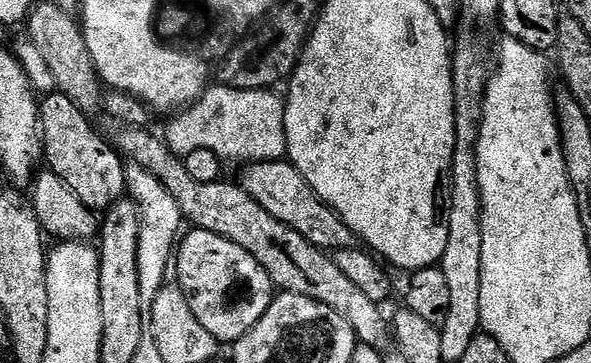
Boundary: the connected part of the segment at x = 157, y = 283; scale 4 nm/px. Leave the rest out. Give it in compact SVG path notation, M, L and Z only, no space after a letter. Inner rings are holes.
M131 163L125 167L124 184L129 199L136 205L141 216L137 256L139 310L144 325L150 326L153 322L154 298L160 293L161 288L165 287L164 274L167 270L169 273L170 265L173 263L174 245L179 237L178 230L182 227L183 217L169 192L139 165Z

